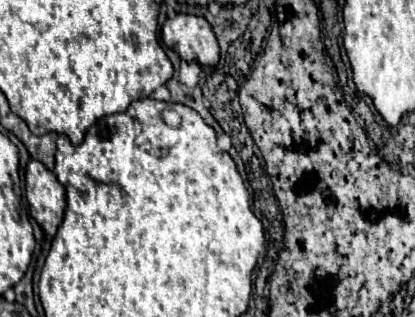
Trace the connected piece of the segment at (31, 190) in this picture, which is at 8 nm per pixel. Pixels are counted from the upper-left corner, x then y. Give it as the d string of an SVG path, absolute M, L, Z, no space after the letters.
M30 160L26 168L26 200L30 216L48 238L54 238L64 218L66 194L56 176L36 160Z

